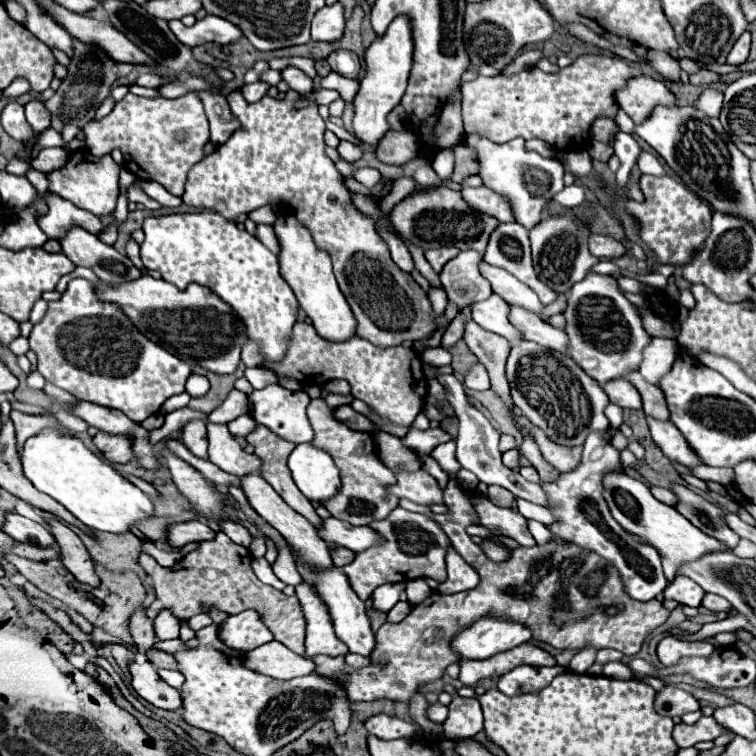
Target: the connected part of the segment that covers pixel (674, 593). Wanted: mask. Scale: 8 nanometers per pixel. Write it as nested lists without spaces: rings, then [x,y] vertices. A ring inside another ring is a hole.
[[[675,576],[663,590],[665,600],[677,600],[679,604],[687,606],[699,606],[703,594],[703,588],[699,588],[699,584],[695,584],[695,580],[689,576]]]

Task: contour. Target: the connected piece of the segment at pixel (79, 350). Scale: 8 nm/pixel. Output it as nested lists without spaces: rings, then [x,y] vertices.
[[[73,278],[67,290],[57,302],[49,302],[45,318],[33,326],[29,334],[29,346],[37,354],[37,372],[55,386],[71,392],[81,400],[89,400],[107,408],[117,408],[133,422],[141,424],[147,416],[157,414],[161,404],[173,396],[185,392],[185,380],[191,374],[191,366],[177,356],[165,352],[159,344],[147,340],[117,304],[95,298],[95,286],[85,278]]]

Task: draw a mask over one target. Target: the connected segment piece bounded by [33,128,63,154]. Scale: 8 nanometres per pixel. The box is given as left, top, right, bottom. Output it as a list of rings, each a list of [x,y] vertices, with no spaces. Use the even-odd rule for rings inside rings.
[[[49,128],[47,132],[43,132],[43,136],[39,136],[39,144],[35,144],[33,148],[33,154],[37,154],[39,150],[43,150],[45,146],[61,146],[61,134],[53,128]]]

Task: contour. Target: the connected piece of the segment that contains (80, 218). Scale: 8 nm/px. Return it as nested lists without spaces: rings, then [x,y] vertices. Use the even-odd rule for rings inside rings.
[[[49,190],[43,194],[43,198],[49,210],[38,220],[38,225],[49,238],[61,240],[61,236],[67,236],[73,226],[83,226],[91,234],[99,234],[99,230],[103,230],[101,220],[91,212],[77,208],[75,204],[55,196]]]

